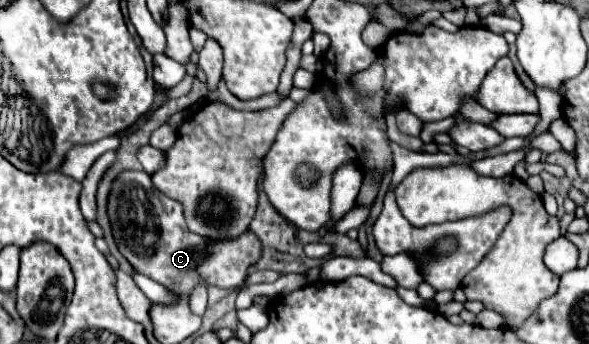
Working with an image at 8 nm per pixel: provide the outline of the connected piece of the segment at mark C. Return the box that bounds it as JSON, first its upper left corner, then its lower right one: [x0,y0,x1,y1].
[108,171,260,295]

